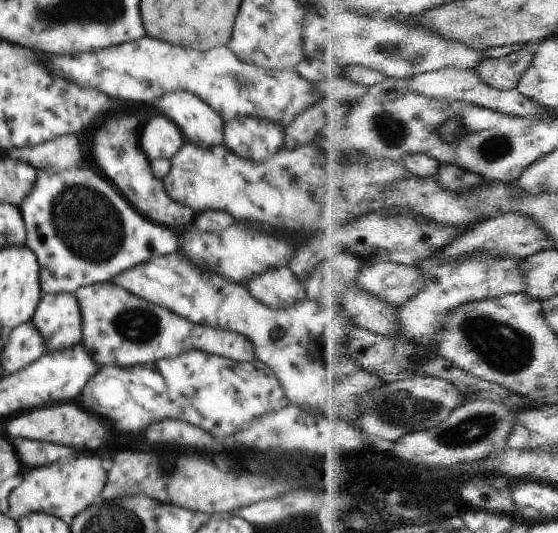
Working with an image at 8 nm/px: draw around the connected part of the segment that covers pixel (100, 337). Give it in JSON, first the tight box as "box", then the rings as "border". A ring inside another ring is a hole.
{"box":[74,281,256,367],"border":[[[109,281],[78,288],[74,291],[74,297],[78,301],[82,315],[82,343],[96,365],[120,367],[146,365],[195,349],[206,349],[212,354],[233,360],[256,359],[253,348],[243,336],[199,326],[188,321],[186,317],[139,298],[118,285],[112,285]]]}

